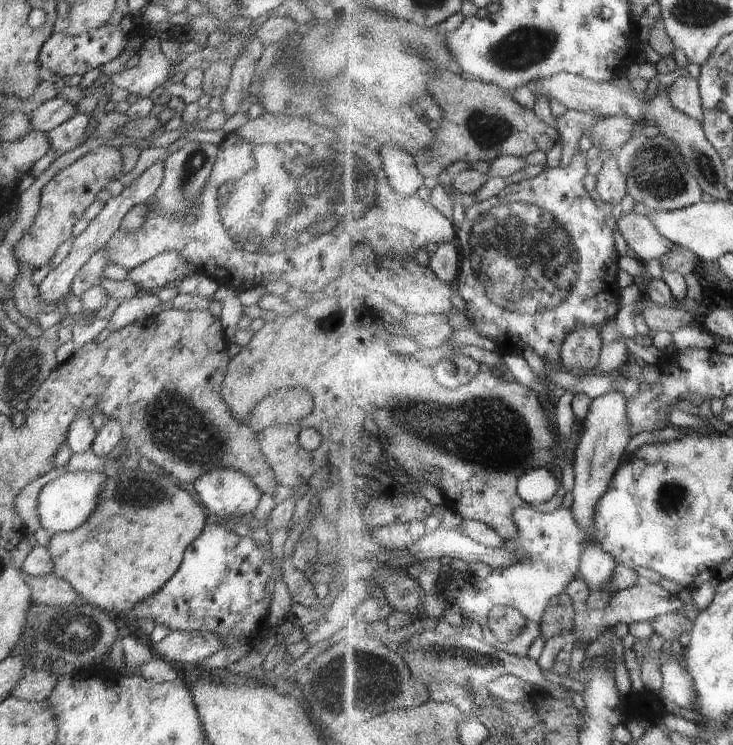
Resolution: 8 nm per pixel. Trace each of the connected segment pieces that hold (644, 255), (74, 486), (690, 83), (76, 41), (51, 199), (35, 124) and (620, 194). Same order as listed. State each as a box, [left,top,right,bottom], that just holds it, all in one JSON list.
[[618,211,676,264],[38,472,108,534],[671,76,705,122],[38,22,132,78],[13,145,123,270],[29,98,77,133],[597,154,629,208]]

